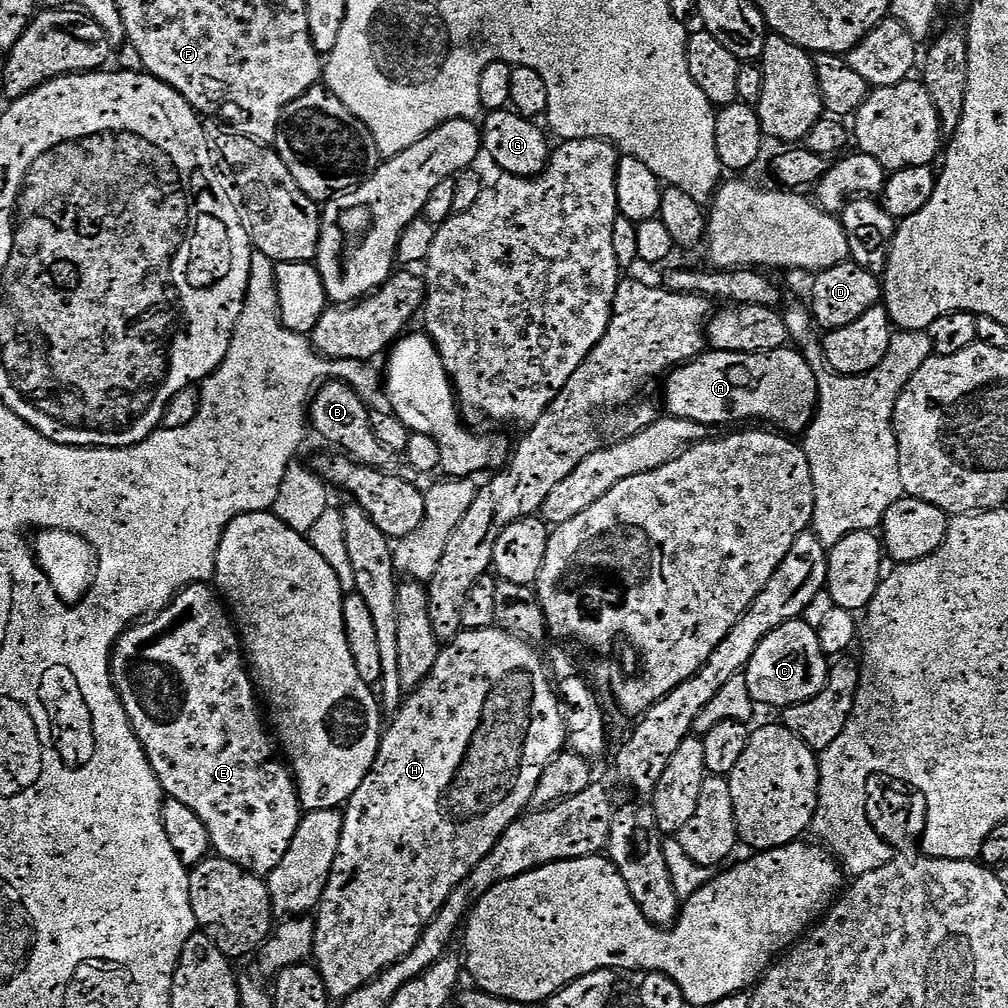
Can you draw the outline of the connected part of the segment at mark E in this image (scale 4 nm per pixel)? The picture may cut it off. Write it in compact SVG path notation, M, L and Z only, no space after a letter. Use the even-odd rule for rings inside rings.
M207 583L192 584L188 588L183 588L161 612L155 613L143 622L133 624L132 629L136 631L136 724L132 729L162 786L165 797L182 802L182 806L190 806L190 810L194 810L194 814L198 814L198 818L202 818L202 826L206 826L208 843L215 855L242 866L256 876L266 878L286 854L287 848L295 836L295 831L298 830L302 809L289 765L278 755L273 737L266 727L265 717L264 720L260 717L260 708L256 705L258 692L254 687L254 681L246 663L246 653L229 609L222 603L215 587L209 586Z

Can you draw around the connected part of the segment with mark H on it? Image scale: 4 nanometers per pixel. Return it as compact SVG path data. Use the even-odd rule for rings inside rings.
M495 626L482 630L465 630L458 633L453 640L447 641L441 647L438 662L434 662L434 670L396 709L391 717L392 725L383 729L380 738L380 749L366 774L362 778L362 786L354 790L347 804L343 805L343 822L341 841L338 844L337 856L333 868L325 882L325 890L314 912L316 933L312 956L316 969L320 971L322 982L326 986L329 997L333 1001L345 1000L354 990L363 984L369 984L379 972L385 972L394 962L401 959L414 948L418 938L423 934L424 927L438 914L457 886L464 882L490 854L490 850L500 841L500 835L509 828L515 820L525 815L531 805L532 795L536 792L538 782L542 778L548 763L566 748L566 729L562 719L562 705L550 672L544 669L544 660L535 652L533 645L527 640L519 640L508 632Z

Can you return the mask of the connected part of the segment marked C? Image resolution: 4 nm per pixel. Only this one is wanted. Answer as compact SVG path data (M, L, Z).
M801 618L786 622L778 626L778 630L770 630L770 634L758 642L754 658L750 658L742 673L746 678L746 686L750 686L750 698L757 705L769 704L776 710L783 710L812 700L825 686L830 660L824 655L822 642L818 642L815 627L806 621Z

